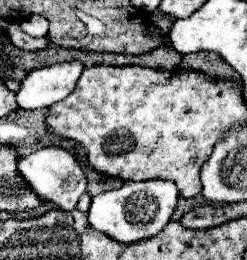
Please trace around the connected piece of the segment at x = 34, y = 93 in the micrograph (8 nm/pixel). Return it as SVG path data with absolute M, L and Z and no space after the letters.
M60 62L32 70L16 92L16 102L24 110L48 108L58 100L64 100L76 86L82 74L80 62Z

